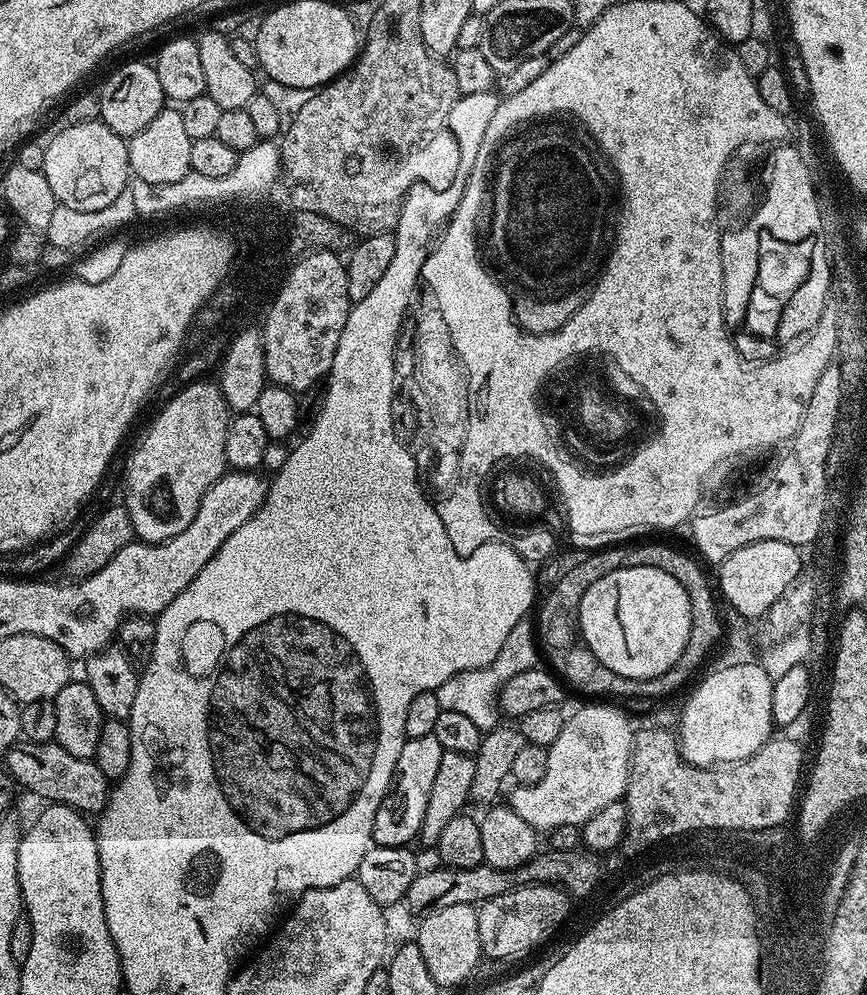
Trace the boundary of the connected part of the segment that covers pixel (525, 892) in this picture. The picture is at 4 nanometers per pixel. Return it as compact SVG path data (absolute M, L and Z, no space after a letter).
M546 883L527 884L481 903L477 920L483 955L492 960L516 960L534 951L543 940L550 939L556 927L567 918L568 902L570 896L564 888Z

